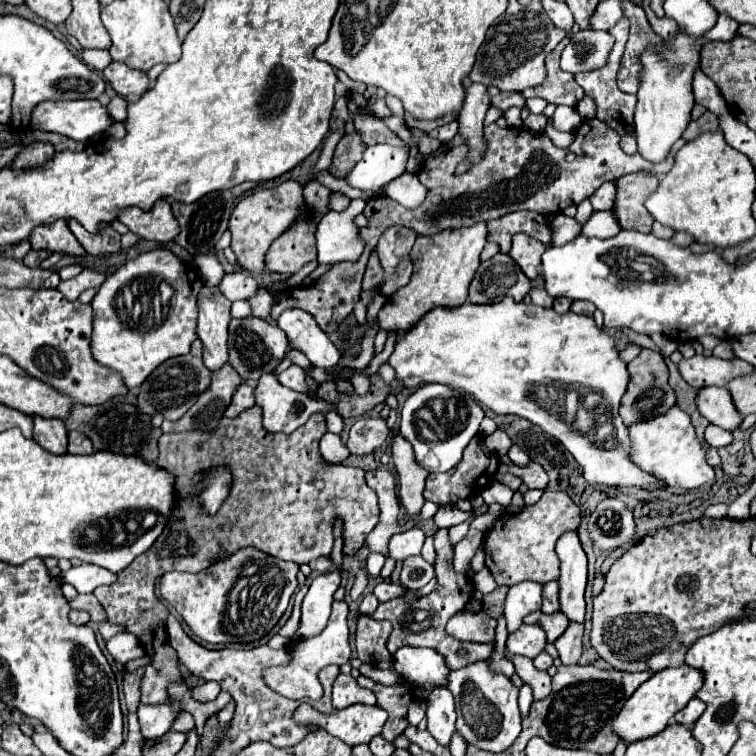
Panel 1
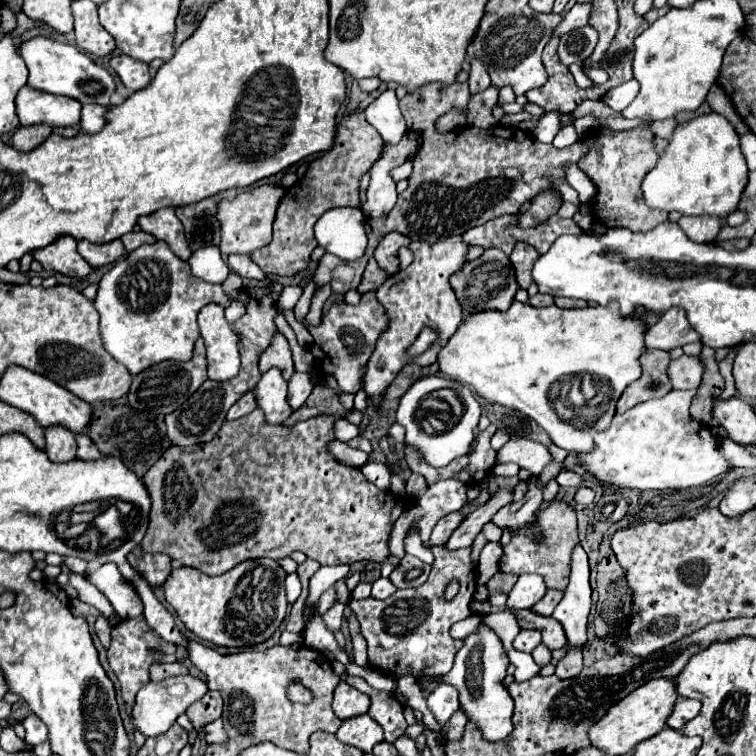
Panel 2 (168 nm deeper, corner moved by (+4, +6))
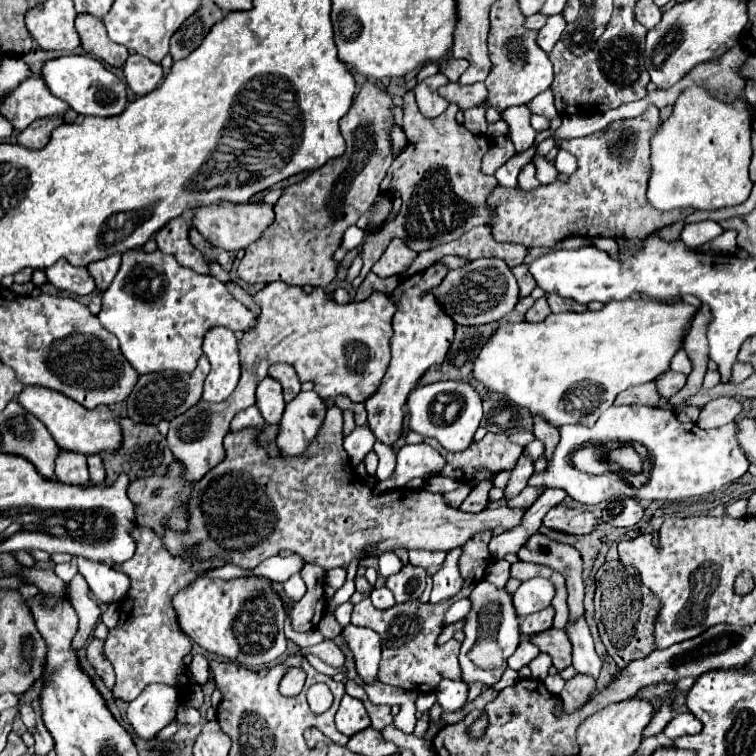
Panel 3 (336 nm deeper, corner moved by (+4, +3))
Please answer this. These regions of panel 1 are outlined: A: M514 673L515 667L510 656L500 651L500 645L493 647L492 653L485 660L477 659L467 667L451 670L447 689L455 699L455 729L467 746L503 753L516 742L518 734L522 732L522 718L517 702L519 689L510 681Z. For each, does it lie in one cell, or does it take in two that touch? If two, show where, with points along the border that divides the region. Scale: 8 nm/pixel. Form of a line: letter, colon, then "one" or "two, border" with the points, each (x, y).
A: two, border (485, 660), (484, 662), (493, 672), (503, 674), (509, 678)

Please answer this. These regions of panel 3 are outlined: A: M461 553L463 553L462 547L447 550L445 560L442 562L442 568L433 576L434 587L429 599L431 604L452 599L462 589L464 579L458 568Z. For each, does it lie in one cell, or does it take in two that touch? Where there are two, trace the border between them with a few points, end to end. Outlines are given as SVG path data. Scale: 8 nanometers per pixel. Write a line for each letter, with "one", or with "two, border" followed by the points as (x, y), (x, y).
A: one

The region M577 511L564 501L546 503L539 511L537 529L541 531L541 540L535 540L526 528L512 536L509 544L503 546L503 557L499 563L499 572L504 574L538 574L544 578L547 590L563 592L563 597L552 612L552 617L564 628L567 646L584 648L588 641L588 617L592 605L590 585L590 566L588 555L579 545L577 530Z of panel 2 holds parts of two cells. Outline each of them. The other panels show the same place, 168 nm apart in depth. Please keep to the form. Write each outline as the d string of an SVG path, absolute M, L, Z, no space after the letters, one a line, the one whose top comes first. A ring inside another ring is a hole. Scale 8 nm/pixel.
M564 501L546 503L539 511L537 529L541 531L541 540L535 540L526 528L512 536L509 544L503 546L503 557L499 563L499 572L504 574L538 574L544 578L547 590L565 591L569 583L570 562L573 549L579 544L577 530L577 511Z
M582 546L573 549L569 583L563 597L552 612L552 617L564 628L567 646L584 648L588 641L588 617L592 605L589 557Z

